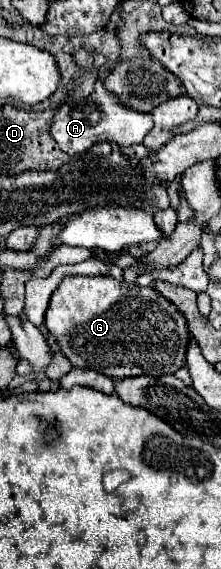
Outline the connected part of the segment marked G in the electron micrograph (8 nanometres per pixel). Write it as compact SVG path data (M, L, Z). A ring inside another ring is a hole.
M67 276L51 296L45 326L73 366L99 370L111 378L163 376L185 366L187 320L151 286L143 288L109 276Z

